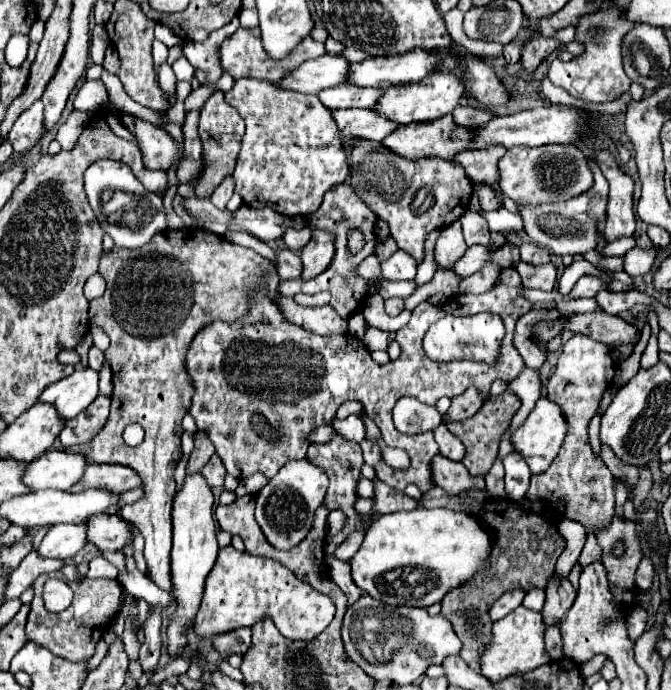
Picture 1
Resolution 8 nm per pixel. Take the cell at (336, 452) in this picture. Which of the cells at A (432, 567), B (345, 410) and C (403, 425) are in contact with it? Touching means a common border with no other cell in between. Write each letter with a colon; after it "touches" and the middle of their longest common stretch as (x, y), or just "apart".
A: touches (372, 523)
B: apart
C: apart

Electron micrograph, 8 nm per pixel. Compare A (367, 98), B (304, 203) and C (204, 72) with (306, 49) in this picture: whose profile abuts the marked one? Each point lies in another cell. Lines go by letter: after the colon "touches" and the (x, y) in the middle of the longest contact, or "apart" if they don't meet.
A: apart
B: touches (257, 79)
C: touches (231, 35)

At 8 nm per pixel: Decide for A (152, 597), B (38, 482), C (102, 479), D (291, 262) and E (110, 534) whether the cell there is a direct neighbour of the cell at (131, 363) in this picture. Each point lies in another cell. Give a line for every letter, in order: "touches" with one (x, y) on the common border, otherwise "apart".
A: touches (157, 585)
B: touches (78, 452)
C: touches (120, 464)
D: touches (277, 273)
E: touches (128, 520)

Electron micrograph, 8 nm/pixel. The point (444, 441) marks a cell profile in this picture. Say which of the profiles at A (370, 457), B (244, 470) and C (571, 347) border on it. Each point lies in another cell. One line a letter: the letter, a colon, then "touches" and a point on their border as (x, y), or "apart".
A: apart
B: touches (435, 441)
C: apart

